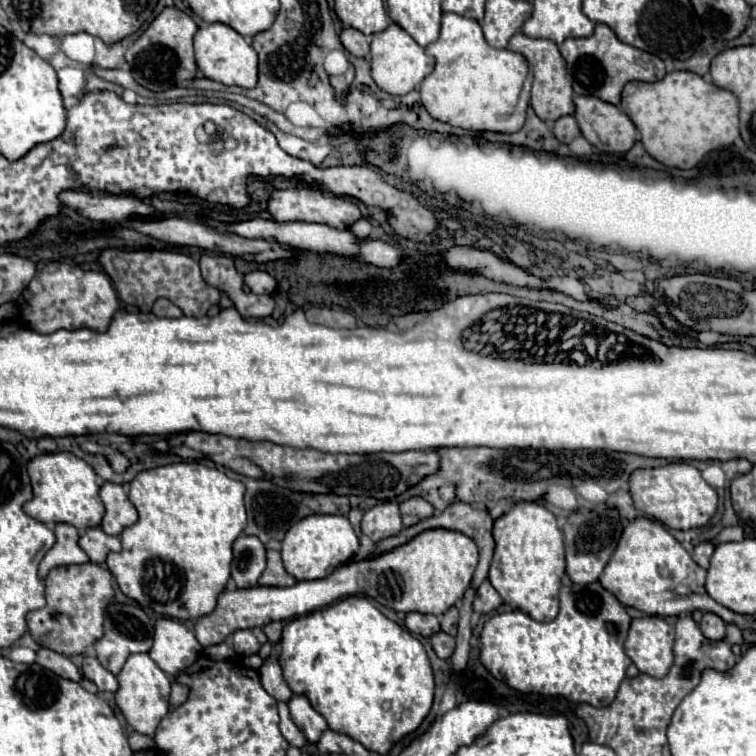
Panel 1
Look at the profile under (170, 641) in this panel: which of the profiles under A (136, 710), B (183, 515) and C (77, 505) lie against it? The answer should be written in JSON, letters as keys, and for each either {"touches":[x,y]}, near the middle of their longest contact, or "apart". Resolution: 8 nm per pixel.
{"A":{"touches":[158,666]},"B":{"touches":[171,617]},"C":"apart"}

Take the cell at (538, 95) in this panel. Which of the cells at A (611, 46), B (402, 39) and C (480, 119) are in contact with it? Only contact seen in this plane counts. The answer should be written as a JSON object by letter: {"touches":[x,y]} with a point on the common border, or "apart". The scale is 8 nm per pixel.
{"A":{"touches":[566,69]},"B":"apart","C":{"touches":[529,67]}}

